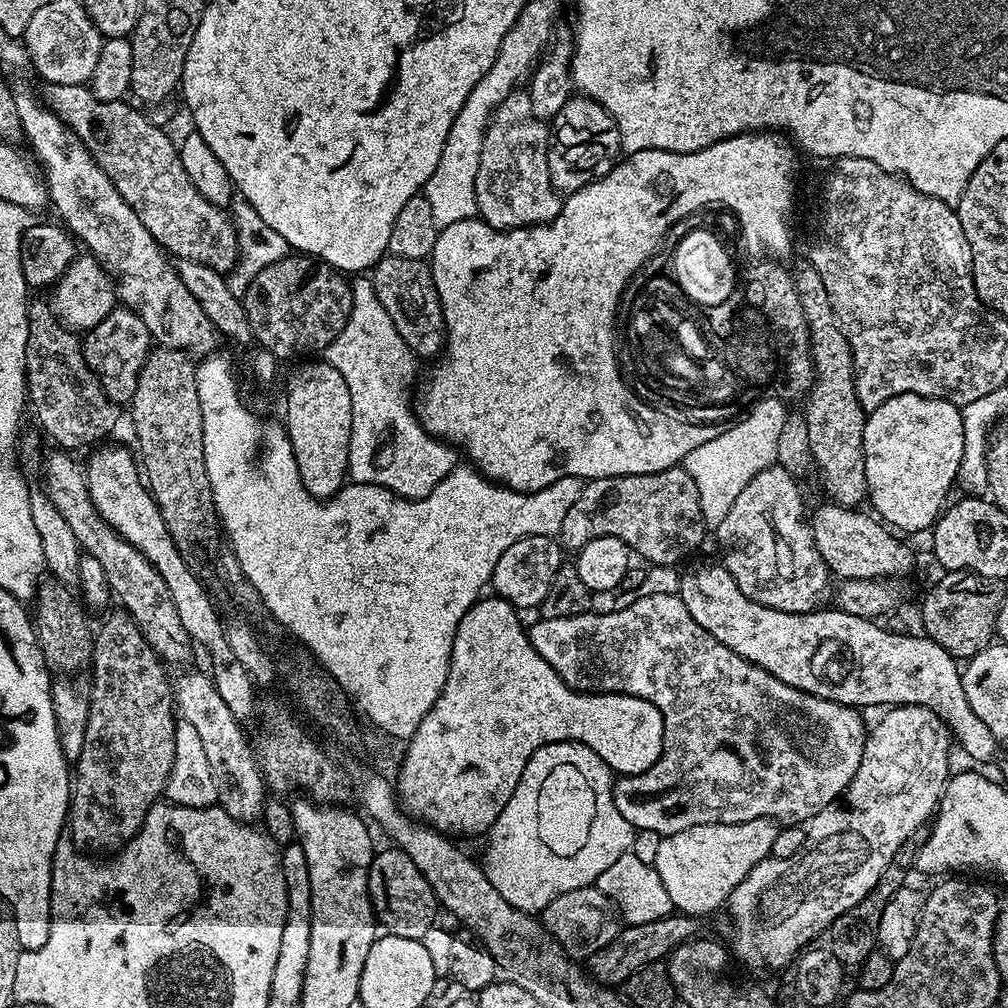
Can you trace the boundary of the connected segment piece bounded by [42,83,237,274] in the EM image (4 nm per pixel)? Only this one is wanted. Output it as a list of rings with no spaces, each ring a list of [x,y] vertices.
[[[45,83],[42,100],[52,113],[76,135],[84,149],[96,160],[122,194],[122,198],[138,214],[142,226],[150,230],[156,243],[173,257],[188,259],[190,262],[208,264],[216,272],[231,272],[237,261],[237,228],[232,224],[229,213],[206,202],[198,190],[194,190],[194,182],[186,178],[186,170],[182,170],[180,153],[177,145],[167,136],[165,129],[151,125],[139,107],[131,108],[124,100],[100,100],[92,92],[88,84],[50,84]]]

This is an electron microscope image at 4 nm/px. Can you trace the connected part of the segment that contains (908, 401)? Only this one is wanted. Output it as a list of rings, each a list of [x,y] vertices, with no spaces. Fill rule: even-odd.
[[[902,394],[882,402],[864,421],[866,500],[872,503],[871,511],[901,533],[927,533],[944,511],[952,484],[954,488],[957,483],[963,445],[962,414],[949,400]]]

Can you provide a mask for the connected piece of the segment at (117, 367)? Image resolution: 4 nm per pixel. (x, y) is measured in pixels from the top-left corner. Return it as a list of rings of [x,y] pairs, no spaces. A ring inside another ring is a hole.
[[[116,306],[108,317],[104,318],[83,337],[84,357],[90,370],[96,373],[100,385],[108,399],[117,406],[128,406],[132,403],[132,395],[140,377],[144,364],[154,341],[146,330],[146,322],[142,322],[139,312],[131,312],[123,306]]]

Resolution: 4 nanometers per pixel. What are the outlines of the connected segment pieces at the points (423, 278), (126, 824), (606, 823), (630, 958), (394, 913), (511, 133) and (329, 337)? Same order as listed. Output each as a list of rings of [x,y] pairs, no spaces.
[[[385,254],[376,267],[371,269],[370,279],[378,294],[378,302],[386,306],[390,322],[394,322],[398,334],[402,334],[402,342],[406,342],[408,349],[420,358],[436,355],[439,357],[446,344],[446,333],[444,311],[440,305],[431,267],[422,260]]]
[[[116,610],[95,633],[86,739],[82,754],[74,762],[74,783],[67,818],[70,832],[72,828],[71,839],[81,849],[112,854],[123,848],[138,834],[150,806],[165,795],[170,770],[174,766],[178,716],[174,711],[174,684],[170,676],[168,680],[163,667],[160,656],[149,646],[140,627],[127,612]]]
[[[558,740],[554,744],[543,744],[541,748],[532,752],[532,757],[522,770],[522,778],[518,778],[518,786],[514,786],[514,794],[510,794],[510,802],[506,802],[502,814],[498,814],[498,818],[492,823],[492,827],[487,833],[488,853],[485,854],[484,860],[482,859],[482,867],[489,882],[494,886],[494,890],[498,890],[498,894],[502,894],[502,898],[506,898],[506,902],[510,902],[510,906],[529,914],[543,913],[544,908],[554,898],[558,898],[570,890],[595,885],[598,874],[602,874],[602,870],[606,870],[614,862],[618,862],[618,858],[622,858],[622,854],[626,854],[633,847],[634,829],[630,822],[626,822],[626,818],[622,818],[622,814],[618,814],[618,806],[614,806],[612,801],[613,783],[614,776],[608,765],[602,758],[598,758],[598,754],[594,754],[594,750],[590,750],[584,744],[571,740]]]
[[[673,914],[662,918],[658,922],[646,922],[645,924],[630,924],[621,927],[615,940],[602,950],[598,950],[586,961],[586,971],[593,980],[605,986],[623,986],[638,970],[642,970],[647,964],[659,964],[680,944],[693,939],[700,928],[701,921],[694,916]]]
[[[387,846],[373,855],[368,871],[368,897],[376,923],[388,936],[423,941],[436,920],[436,895],[426,878],[403,850]]]
[[[527,91],[512,92],[492,111],[476,167],[474,194],[479,219],[496,231],[551,224],[559,214],[562,196],[552,187],[548,169],[549,131],[547,123],[533,116]]]
[[[291,254],[285,257],[284,260],[274,262],[273,265],[266,266],[264,270],[257,277],[250,282],[249,289],[242,299],[247,320],[251,324],[251,335],[254,337],[255,343],[259,345],[263,351],[271,352],[276,357],[277,361],[284,362],[284,360],[292,360],[295,356],[306,356],[302,358],[312,358],[317,354],[315,352],[323,353],[334,342],[334,338],[338,338],[338,334],[346,326],[346,322],[350,318],[350,310],[352,309],[352,285],[341,273],[332,268],[329,264],[322,260],[315,259],[311,256],[303,254]]]

